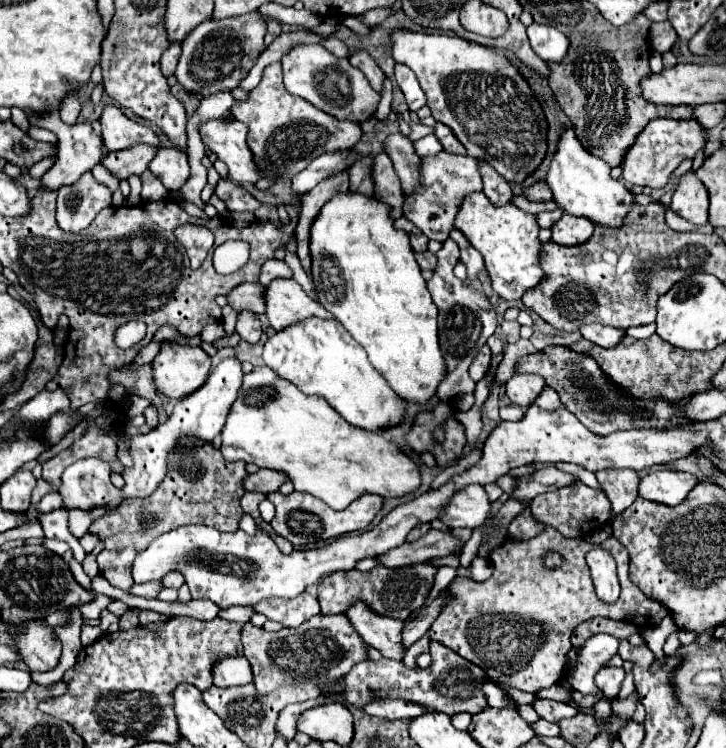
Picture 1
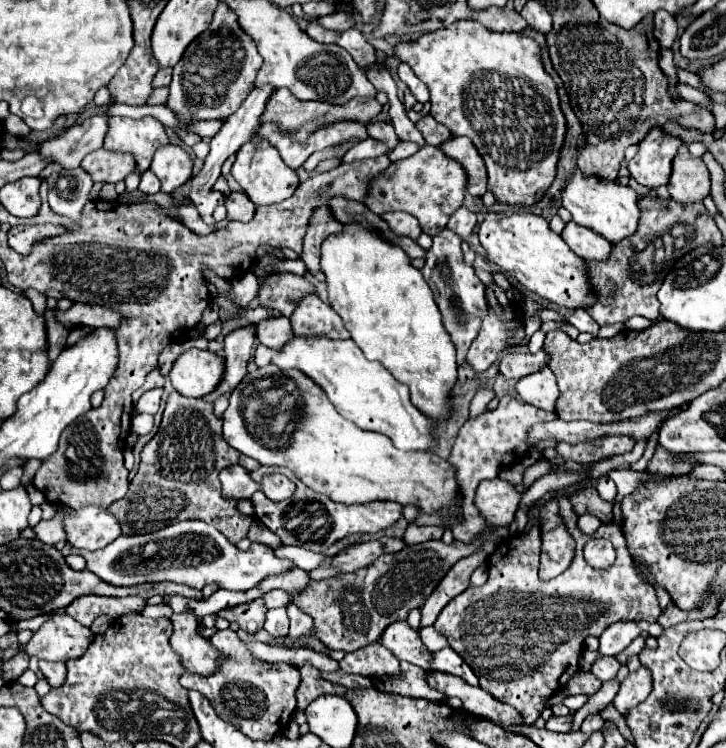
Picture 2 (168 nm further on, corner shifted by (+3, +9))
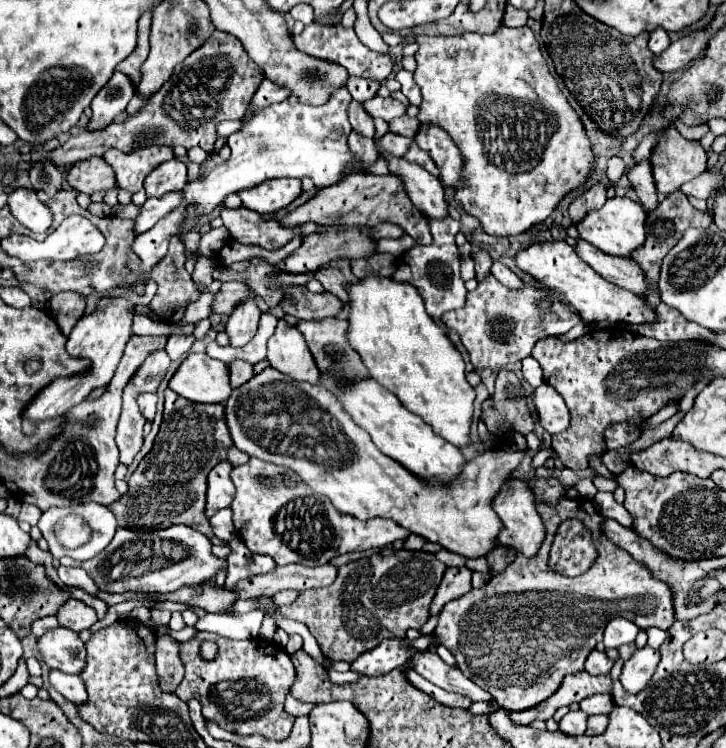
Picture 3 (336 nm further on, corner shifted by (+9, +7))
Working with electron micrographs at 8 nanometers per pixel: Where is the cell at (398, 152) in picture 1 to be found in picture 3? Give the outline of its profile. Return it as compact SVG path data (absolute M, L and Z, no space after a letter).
M356 101L350 103L348 117L350 117L350 125L352 125L354 131L360 131L360 135L364 135L364 137L374 137L374 133L376 133L374 121L372 121L372 117L362 109L360 103L356 103Z

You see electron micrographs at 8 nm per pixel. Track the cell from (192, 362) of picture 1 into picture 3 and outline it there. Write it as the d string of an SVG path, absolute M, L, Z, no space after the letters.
M190 353L170 379L170 389L198 403L222 403L232 391L228 367L206 353Z

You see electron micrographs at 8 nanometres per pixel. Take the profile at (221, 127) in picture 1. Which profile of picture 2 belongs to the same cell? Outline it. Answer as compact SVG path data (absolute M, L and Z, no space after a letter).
M248 141L238 151L238 159L236 159L236 165L232 167L232 175L240 183L242 191L248 195L248 199L254 205L274 205L274 203L280 203L284 199L292 197L296 187L300 185L300 179L298 179L296 171L290 169L282 161L282 157L278 157L276 149L258 149L258 153L254 153L254 141Z

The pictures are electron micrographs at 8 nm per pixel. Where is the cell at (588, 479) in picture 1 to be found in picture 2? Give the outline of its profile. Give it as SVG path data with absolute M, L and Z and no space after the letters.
M602 475L602 477L600 477L596 491L598 491L598 495L600 495L604 501L614 503L614 499L616 499L616 489L614 489L614 481L610 481L608 475Z

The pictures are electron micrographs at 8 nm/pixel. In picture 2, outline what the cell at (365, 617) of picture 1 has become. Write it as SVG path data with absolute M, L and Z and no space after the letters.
M396 621L394 625L390 625L390 629L386 629L386 633L382 635L380 643L384 647L390 647L398 659L414 663L426 673L434 671L430 667L432 653L426 649L426 645L420 641L420 635L406 621Z

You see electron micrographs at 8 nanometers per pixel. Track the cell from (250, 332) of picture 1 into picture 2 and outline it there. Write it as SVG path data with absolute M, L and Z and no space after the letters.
M272 317L256 325L256 337L270 349L282 349L294 337L288 317Z

